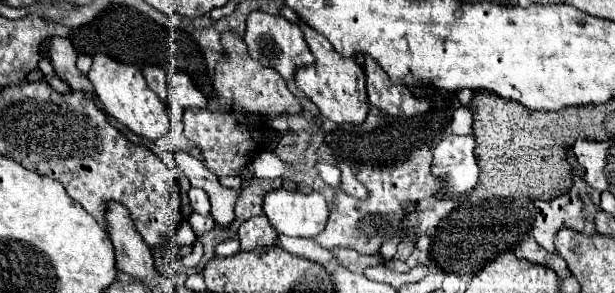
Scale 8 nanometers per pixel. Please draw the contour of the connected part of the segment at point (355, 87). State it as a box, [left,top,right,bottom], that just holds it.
[294,21,368,123]

